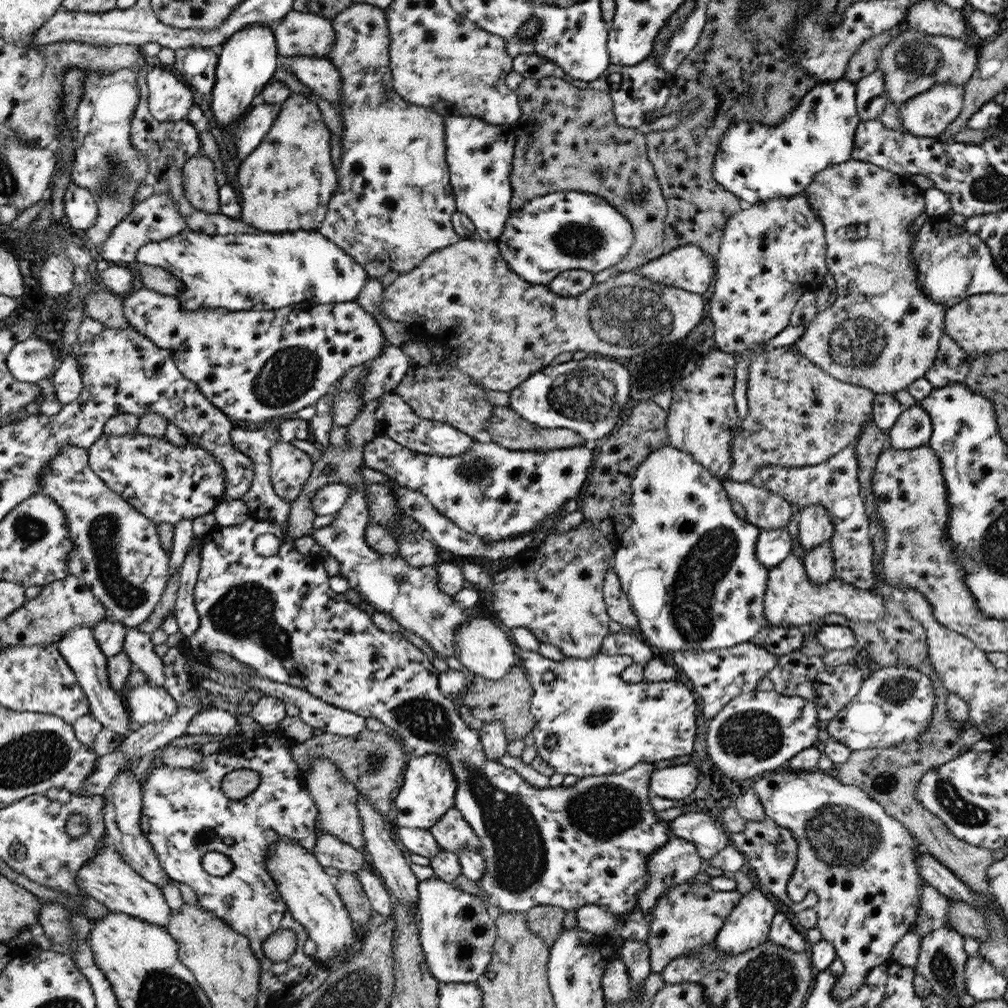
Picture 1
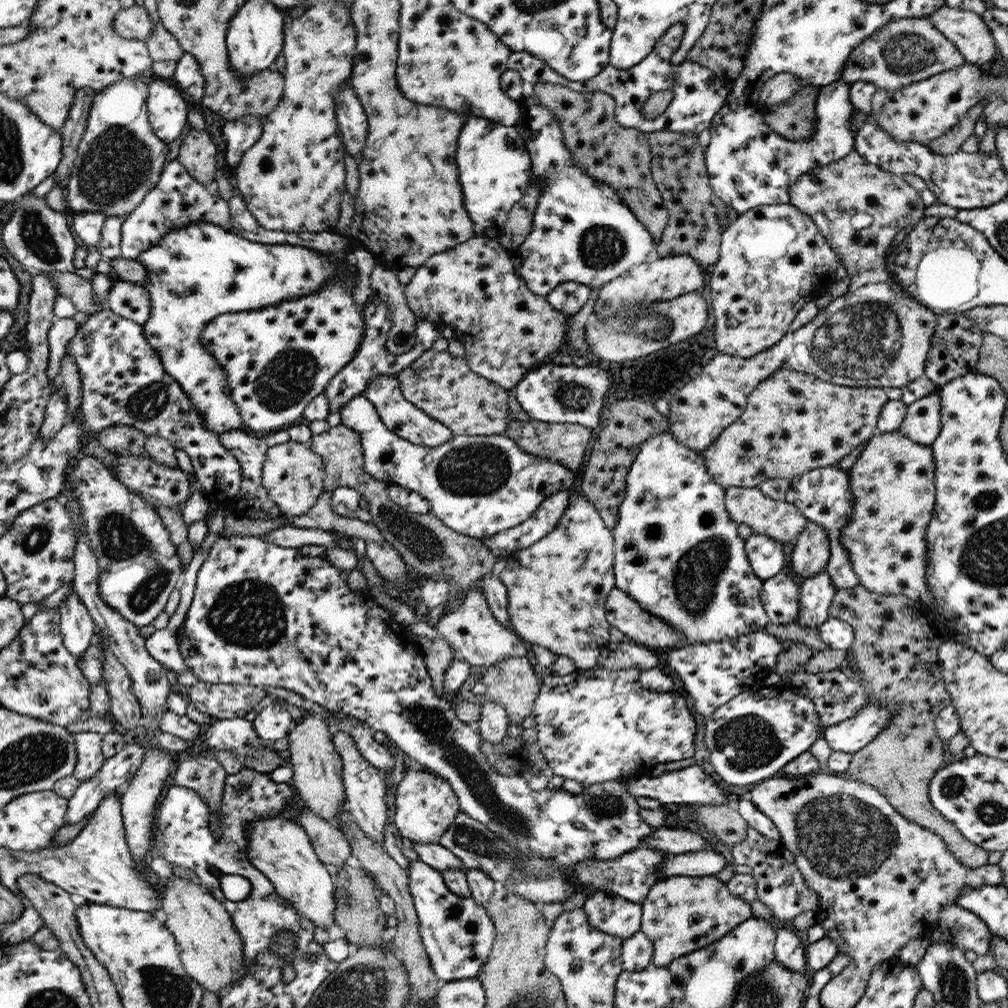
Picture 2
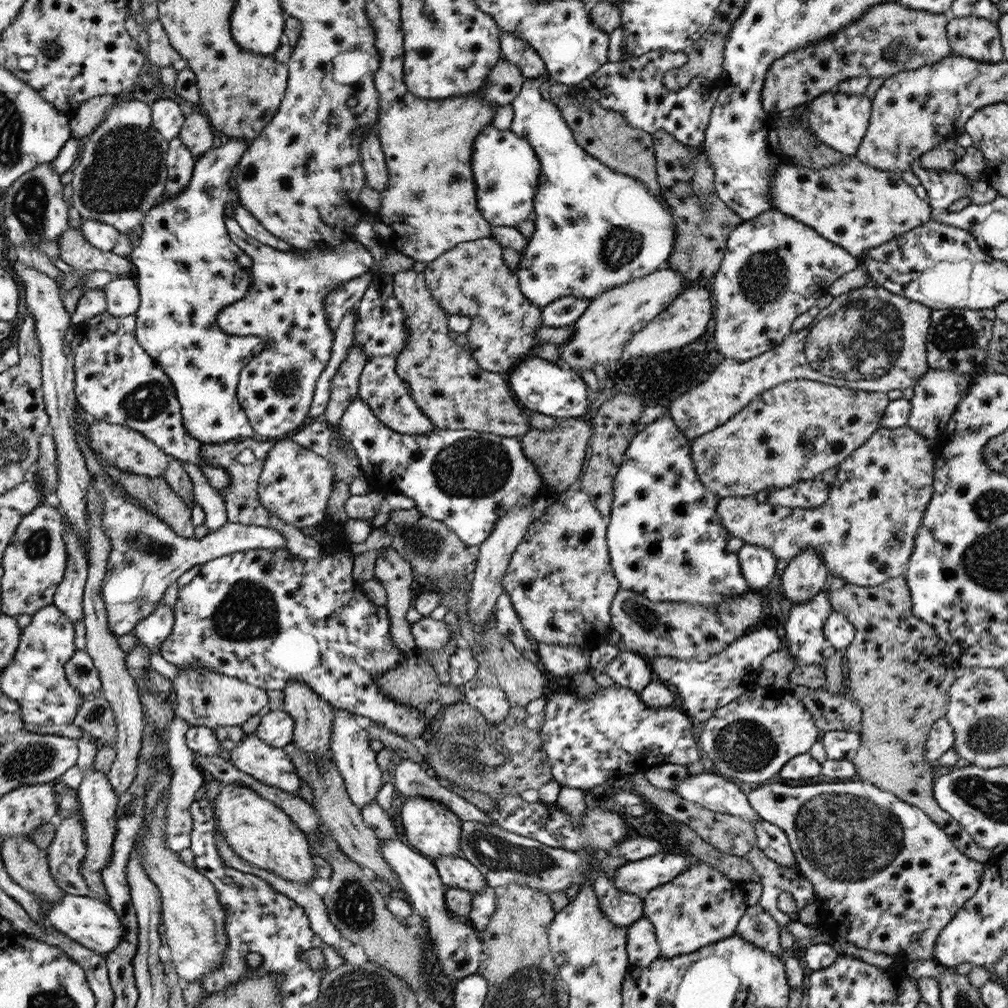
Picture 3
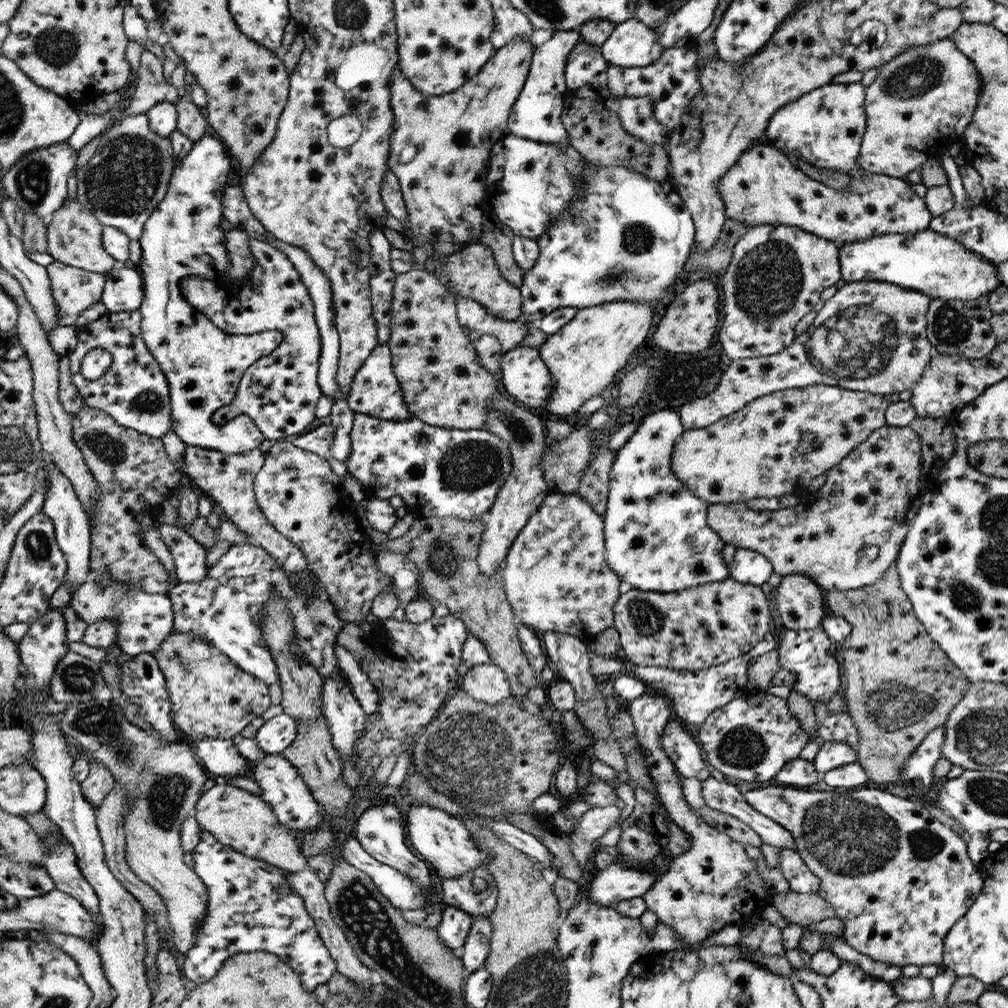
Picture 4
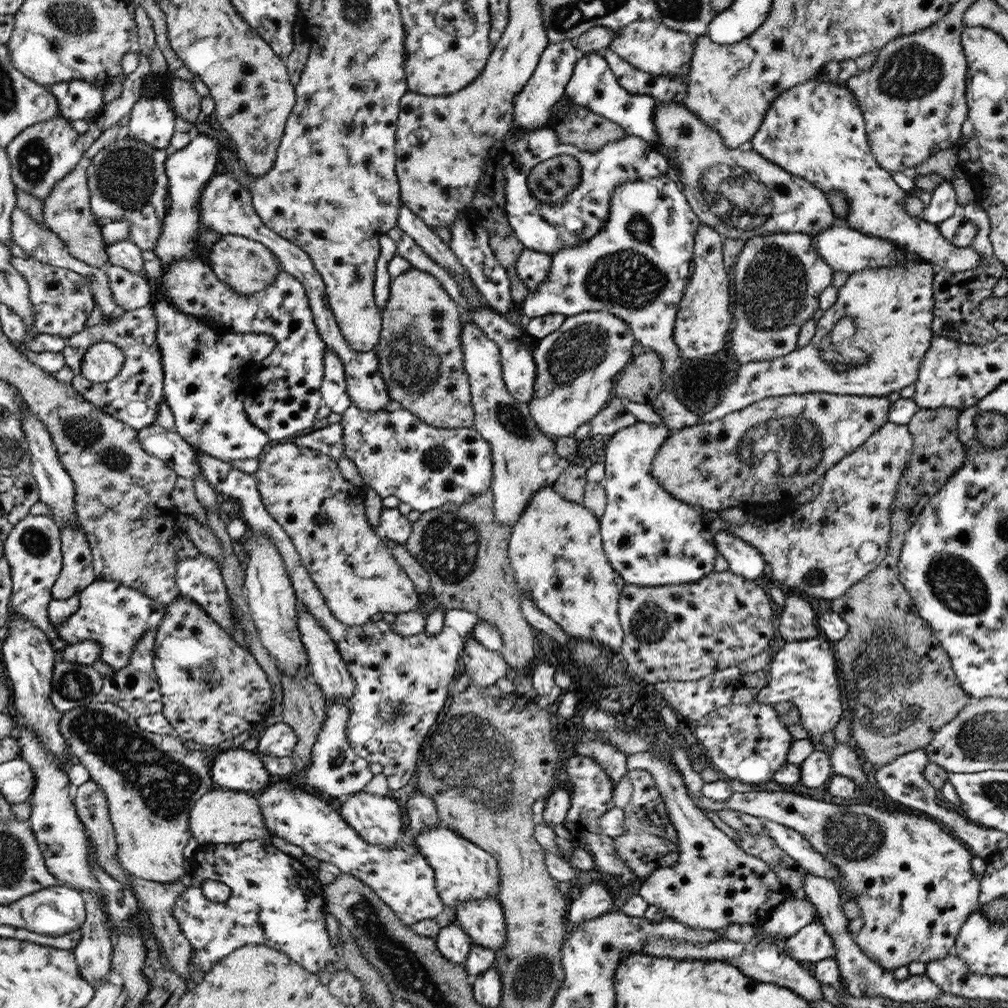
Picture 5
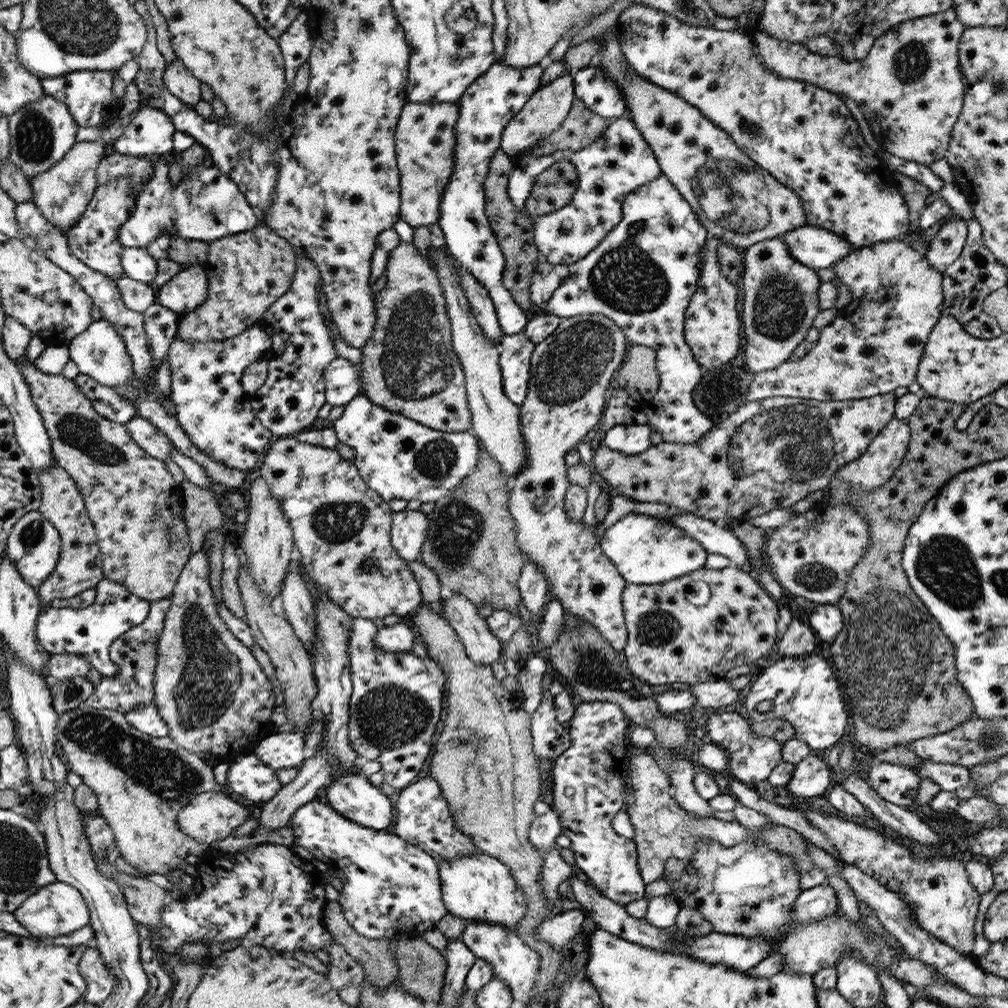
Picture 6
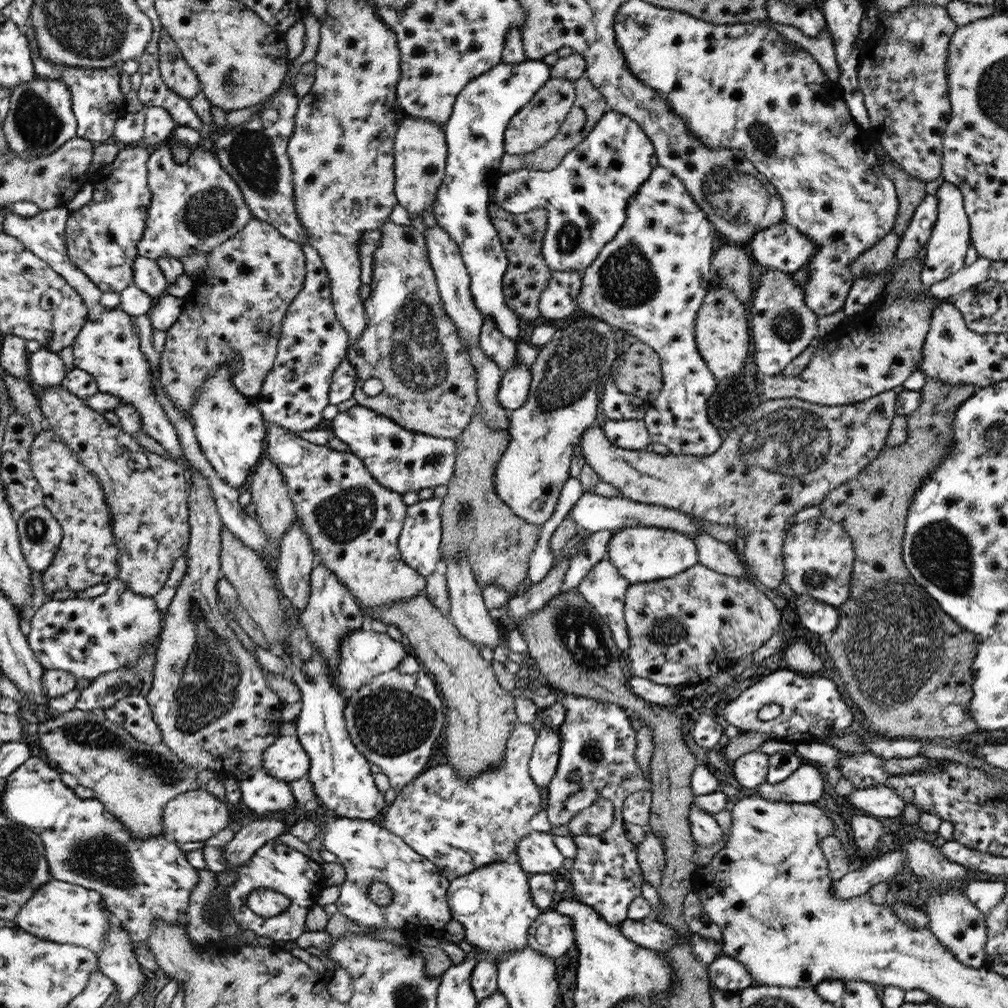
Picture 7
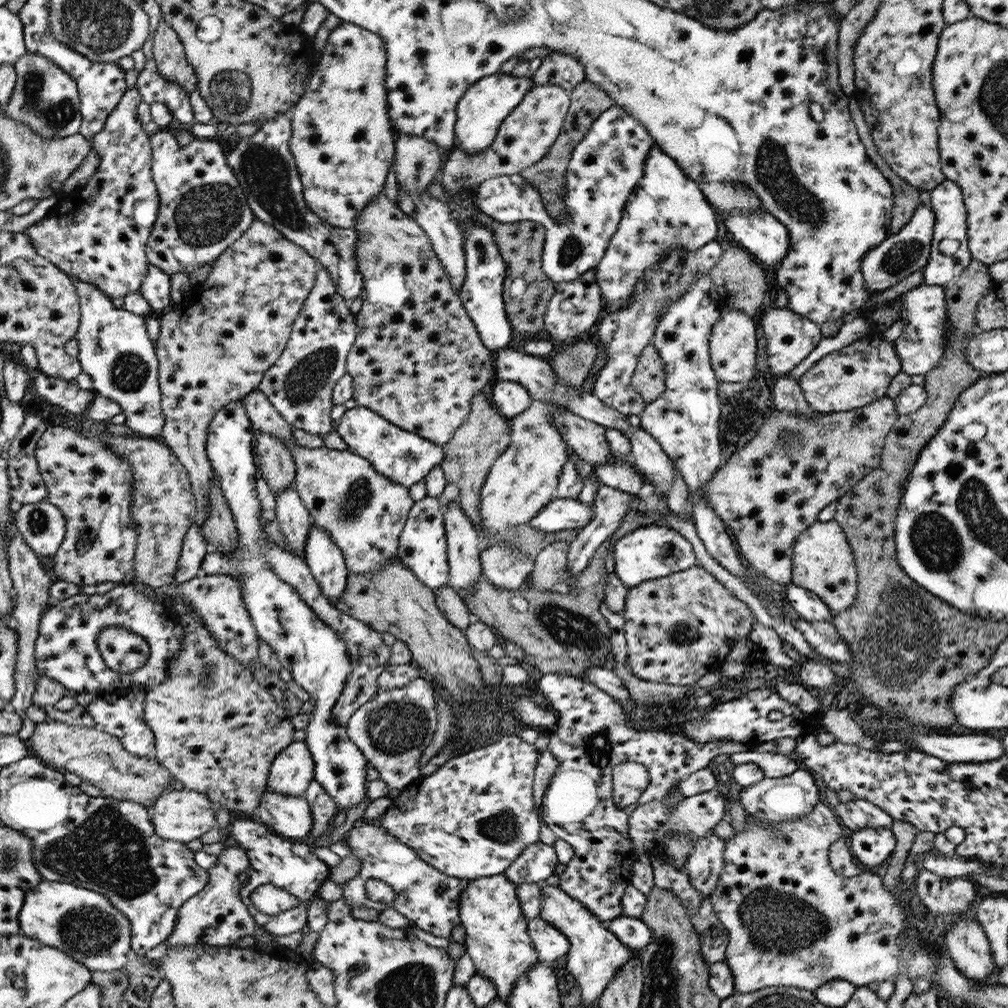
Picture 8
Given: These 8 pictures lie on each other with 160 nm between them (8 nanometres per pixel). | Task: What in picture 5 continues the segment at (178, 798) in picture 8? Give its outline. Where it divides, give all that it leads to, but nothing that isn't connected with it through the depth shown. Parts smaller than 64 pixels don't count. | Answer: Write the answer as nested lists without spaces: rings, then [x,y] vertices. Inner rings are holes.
[[[214,788],[200,797],[189,814],[189,829],[200,845],[238,844],[251,840],[268,839],[272,833],[266,828],[257,796],[238,790]]]

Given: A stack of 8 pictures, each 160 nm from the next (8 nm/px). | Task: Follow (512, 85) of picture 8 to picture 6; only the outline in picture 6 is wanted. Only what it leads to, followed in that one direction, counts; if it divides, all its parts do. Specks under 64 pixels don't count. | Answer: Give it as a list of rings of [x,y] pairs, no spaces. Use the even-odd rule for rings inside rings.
[[[496,61],[492,68],[477,78],[460,99],[461,117],[456,125],[457,169],[453,180],[441,198],[441,216],[437,222],[446,237],[446,249],[454,259],[484,285],[492,298],[503,334],[518,334],[529,324],[525,311],[504,285],[505,255],[498,246],[496,232],[490,226],[486,214],[487,198],[483,186],[490,172],[490,163],[501,148],[505,127],[530,102],[533,94],[541,88],[545,63],[523,69]]]

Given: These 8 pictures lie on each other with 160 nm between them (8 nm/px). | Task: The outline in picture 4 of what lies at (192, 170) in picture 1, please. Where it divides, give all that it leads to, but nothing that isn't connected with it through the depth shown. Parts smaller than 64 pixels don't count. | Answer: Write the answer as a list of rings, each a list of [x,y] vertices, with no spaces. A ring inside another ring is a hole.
[[[182,91],[180,100],[175,104],[178,116],[177,130],[190,141],[198,142],[206,136],[206,120],[200,108],[188,96],[188,93]]]

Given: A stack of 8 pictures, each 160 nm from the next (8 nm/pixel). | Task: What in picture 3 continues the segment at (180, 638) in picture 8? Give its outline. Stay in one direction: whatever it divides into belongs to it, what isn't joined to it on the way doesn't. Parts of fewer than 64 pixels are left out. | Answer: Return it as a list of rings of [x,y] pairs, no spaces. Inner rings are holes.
[[[165,603],[158,604],[158,610],[154,610],[154,614],[150,614],[134,629],[134,636],[138,638],[138,645],[160,650],[162,643],[166,642],[170,633],[173,633],[174,622],[176,619],[173,609],[166,606]]]

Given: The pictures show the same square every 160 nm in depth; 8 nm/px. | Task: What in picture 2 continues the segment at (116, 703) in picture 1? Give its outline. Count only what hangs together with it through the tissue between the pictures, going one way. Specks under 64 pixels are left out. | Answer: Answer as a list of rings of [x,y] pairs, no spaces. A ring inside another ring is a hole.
[[[74,590],[62,601],[59,613],[62,642],[66,650],[69,650],[75,659],[80,660],[93,644],[96,631],[94,620]]]

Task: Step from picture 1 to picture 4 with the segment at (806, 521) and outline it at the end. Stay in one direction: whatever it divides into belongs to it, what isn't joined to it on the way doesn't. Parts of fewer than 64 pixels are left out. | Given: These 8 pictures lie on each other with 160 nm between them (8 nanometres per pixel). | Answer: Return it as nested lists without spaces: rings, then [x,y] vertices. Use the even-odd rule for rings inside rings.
[[[790,573],[776,588],[778,612],[788,630],[821,627],[827,609],[820,586],[803,574]]]

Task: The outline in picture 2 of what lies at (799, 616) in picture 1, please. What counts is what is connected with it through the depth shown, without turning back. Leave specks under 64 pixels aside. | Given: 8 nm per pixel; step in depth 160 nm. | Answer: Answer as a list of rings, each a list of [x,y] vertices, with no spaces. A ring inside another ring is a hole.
[[[780,570],[776,577],[763,582],[761,600],[764,611],[772,624],[792,624],[798,620],[800,614],[800,587],[794,581],[794,575]]]

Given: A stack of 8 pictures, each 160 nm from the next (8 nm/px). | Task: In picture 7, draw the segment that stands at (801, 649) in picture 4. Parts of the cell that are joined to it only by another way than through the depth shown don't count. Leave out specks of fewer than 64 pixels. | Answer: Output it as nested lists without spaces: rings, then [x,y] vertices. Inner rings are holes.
[[[777,665],[768,675],[750,681],[747,689],[728,702],[722,712],[723,724],[732,725],[740,732],[752,731],[771,734],[773,735],[772,740],[784,741],[796,746],[808,743],[824,743],[823,740],[834,738],[834,736],[844,736],[846,728],[855,725],[853,711],[840,697],[836,683],[829,677],[820,675],[821,673],[822,671],[806,675],[805,673],[794,671],[792,668]],[[765,704],[779,704],[782,707],[782,713],[769,721],[760,720],[757,715]]]

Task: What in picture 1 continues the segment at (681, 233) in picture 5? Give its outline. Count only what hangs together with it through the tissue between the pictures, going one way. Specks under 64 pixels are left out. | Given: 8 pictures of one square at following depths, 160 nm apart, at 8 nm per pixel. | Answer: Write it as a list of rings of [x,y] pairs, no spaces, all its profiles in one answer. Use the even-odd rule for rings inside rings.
[[[563,190],[532,198],[525,206],[521,206],[515,214],[509,216],[496,243],[511,270],[520,278],[526,279],[526,282],[549,286],[566,270],[587,270],[596,276],[602,270],[615,269],[632,249],[634,232],[630,221],[600,195]]]

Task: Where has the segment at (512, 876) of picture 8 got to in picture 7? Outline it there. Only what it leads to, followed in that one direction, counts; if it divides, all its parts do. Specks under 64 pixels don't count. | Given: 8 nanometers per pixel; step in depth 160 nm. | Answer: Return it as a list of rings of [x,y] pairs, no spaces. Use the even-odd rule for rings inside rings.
[[[534,831],[517,845],[518,861],[528,876],[542,872],[562,874],[565,857],[556,848],[553,836],[552,832]]]

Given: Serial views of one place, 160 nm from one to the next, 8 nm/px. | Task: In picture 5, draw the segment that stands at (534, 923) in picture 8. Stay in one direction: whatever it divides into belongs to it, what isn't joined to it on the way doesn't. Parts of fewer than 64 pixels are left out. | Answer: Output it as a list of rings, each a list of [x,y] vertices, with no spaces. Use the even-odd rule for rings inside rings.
[[[600,881],[587,884],[579,895],[572,899],[569,910],[569,921],[572,926],[592,921],[608,913],[612,905],[612,892]]]

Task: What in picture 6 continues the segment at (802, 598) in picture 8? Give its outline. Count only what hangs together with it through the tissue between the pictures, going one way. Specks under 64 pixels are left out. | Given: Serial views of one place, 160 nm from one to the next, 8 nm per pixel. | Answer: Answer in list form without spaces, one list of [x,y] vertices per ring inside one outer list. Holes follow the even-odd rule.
[[[818,605],[807,617],[807,623],[817,634],[819,641],[832,643],[836,635],[842,631],[842,612],[836,605]]]

